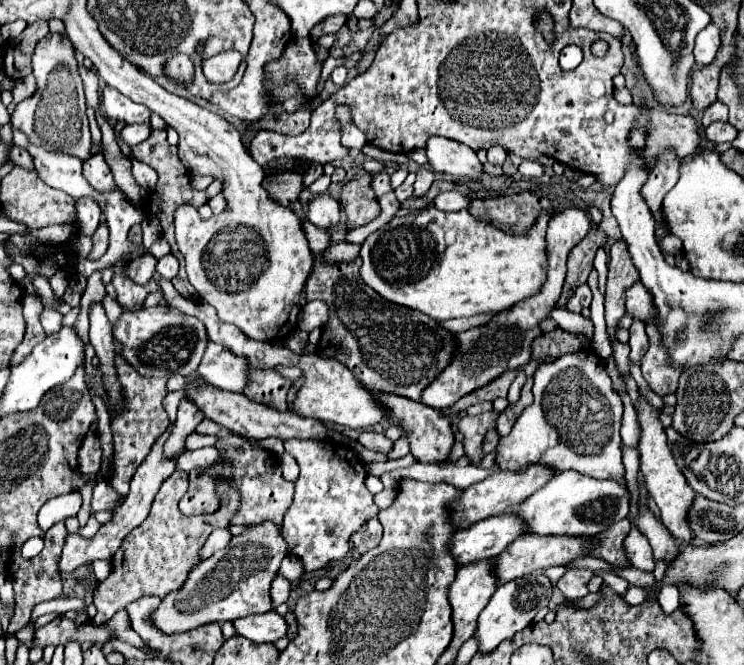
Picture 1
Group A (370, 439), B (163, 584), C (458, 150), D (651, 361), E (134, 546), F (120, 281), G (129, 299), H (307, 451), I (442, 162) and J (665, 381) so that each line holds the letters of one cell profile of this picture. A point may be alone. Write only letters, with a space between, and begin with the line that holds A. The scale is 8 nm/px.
A
B E
C I
D J
F G
H

